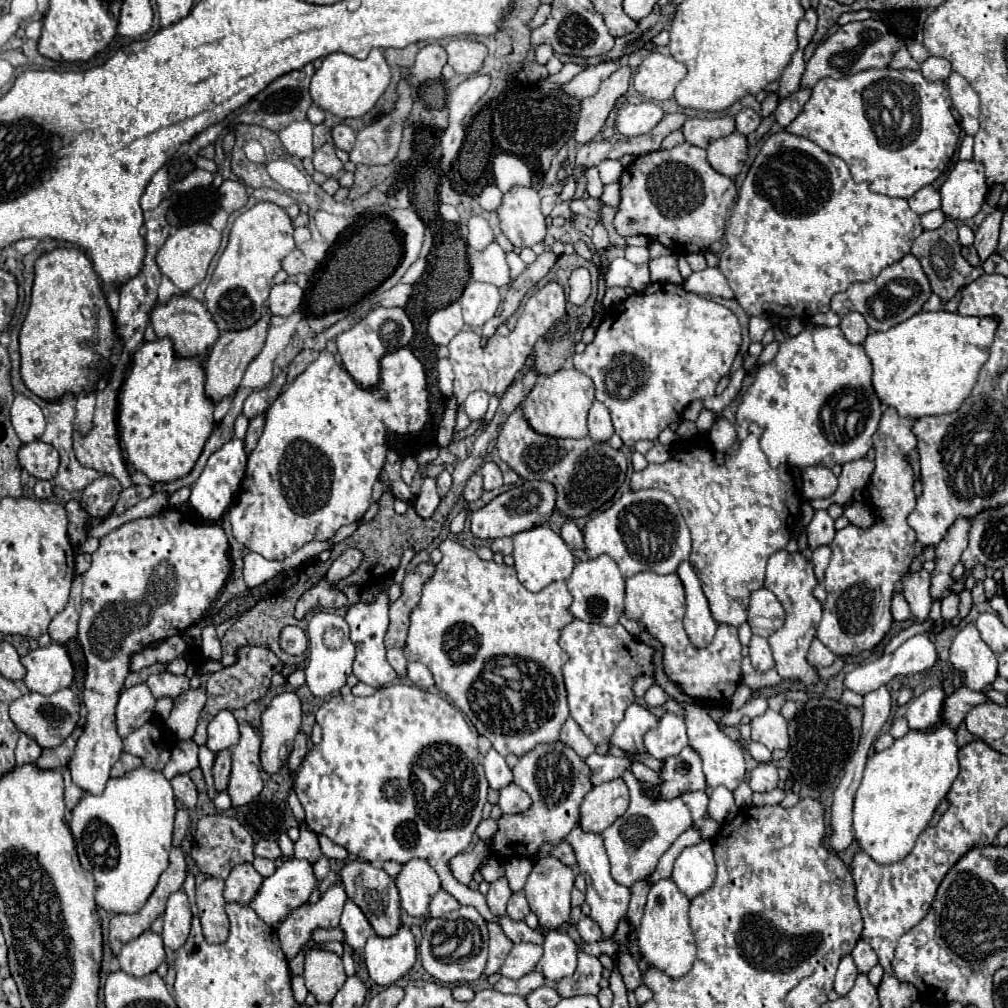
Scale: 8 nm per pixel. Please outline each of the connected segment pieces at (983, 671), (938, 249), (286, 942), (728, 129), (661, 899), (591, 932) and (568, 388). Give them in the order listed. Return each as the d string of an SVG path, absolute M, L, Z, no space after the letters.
M973 622L955 636L949 660L961 672L969 690L987 690L997 678L997 654L981 640Z
M947 220L941 228L937 230L925 230L921 236L917 236L913 240L913 248L911 248L911 254L921 262L923 270L927 272L929 276L929 282L931 282L931 288L933 292L943 300L943 302L949 302L963 286L967 286L969 282L977 280L979 276L983 276L983 268L971 268L965 258L961 256L961 244L957 240L957 226Z
M333 884L317 904L303 904L293 910L277 928L281 948L287 958L293 958L313 936L317 928L337 928L347 894L341 884Z
M723 114L719 118L691 118L683 124L685 140L699 148L707 148L713 140L729 136L733 132L735 132L735 116L731 114Z
M663 878L655 882L649 890L643 920L637 930L637 944L643 954L643 960L673 978L679 978L689 972L695 962L697 948L695 936L689 926L689 904L689 898L675 886L675 882L671 878Z
M585 916L585 918L579 920L577 930L579 930L579 934L581 934L581 938L585 942L599 942L603 938L603 932L601 932L599 924L595 920L591 920L589 916Z
M561 368L555 374L539 376L535 388L523 402L523 412L529 424L537 432L555 438L585 438L587 436L587 412L595 402L593 380L577 368Z

